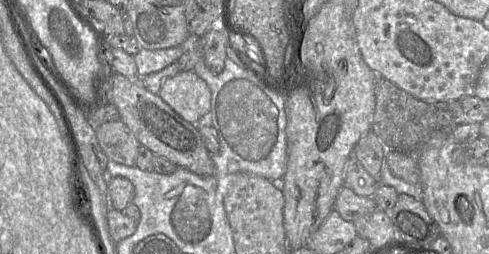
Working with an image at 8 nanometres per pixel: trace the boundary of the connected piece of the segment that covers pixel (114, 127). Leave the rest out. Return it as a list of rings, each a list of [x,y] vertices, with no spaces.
[[[122,121],[94,124],[98,141],[109,160],[135,166],[141,143]]]

